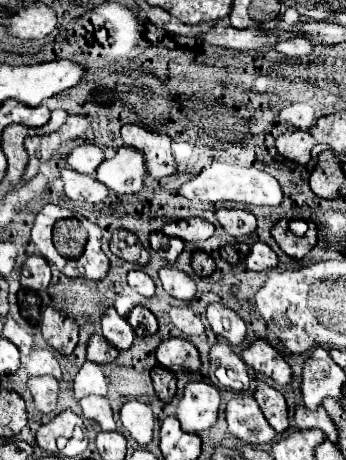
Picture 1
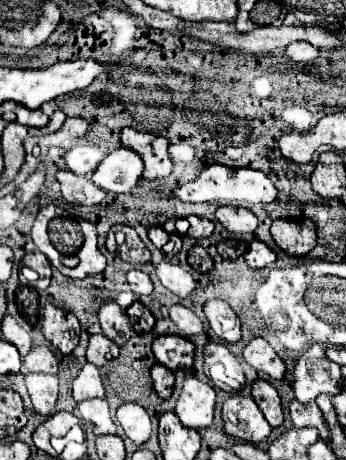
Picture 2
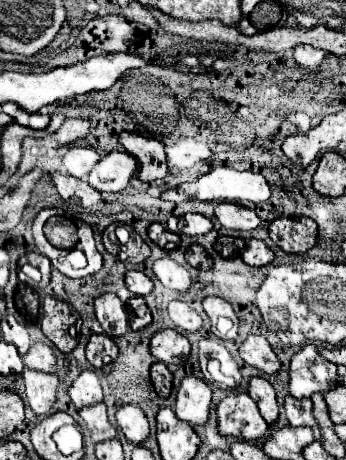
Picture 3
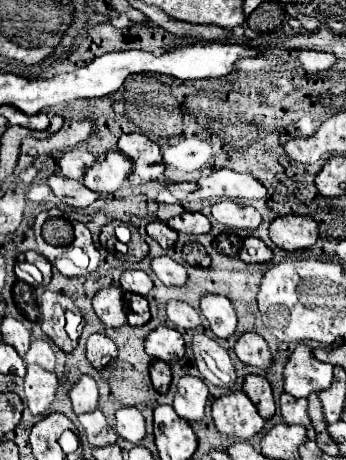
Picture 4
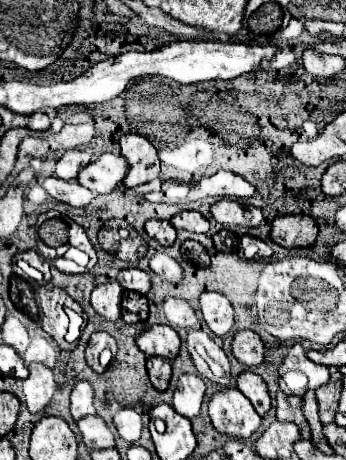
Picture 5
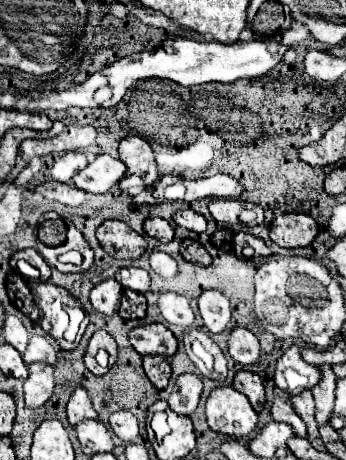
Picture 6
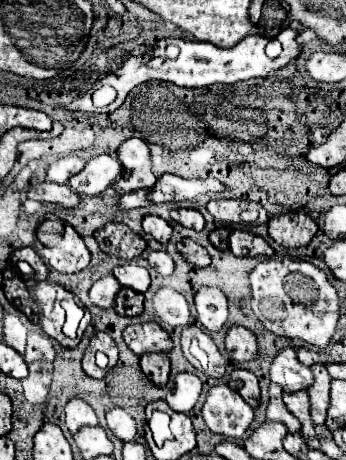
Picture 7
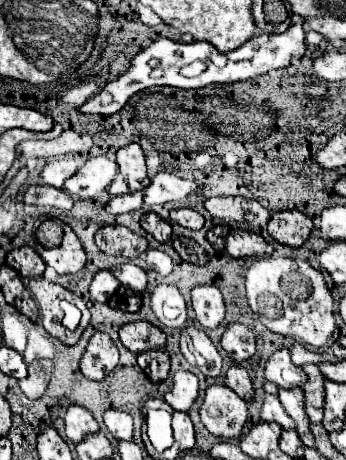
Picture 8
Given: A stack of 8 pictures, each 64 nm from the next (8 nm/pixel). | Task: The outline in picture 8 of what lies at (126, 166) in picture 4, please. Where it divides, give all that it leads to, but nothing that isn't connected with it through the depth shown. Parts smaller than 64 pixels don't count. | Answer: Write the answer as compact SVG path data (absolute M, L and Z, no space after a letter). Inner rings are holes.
M106 156L88 158L86 164L80 166L76 174L64 182L64 192L80 200L96 198L110 186L114 176L116 176L116 162L108 160Z

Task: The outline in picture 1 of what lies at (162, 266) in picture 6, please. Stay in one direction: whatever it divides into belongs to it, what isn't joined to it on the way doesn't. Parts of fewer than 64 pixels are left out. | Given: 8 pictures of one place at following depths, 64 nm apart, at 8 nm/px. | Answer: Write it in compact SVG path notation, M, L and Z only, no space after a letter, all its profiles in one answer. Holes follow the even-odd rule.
M164 266L164 268L158 270L158 276L160 276L160 282L162 282L164 290L170 296L174 296L178 300L186 300L186 302L194 298L196 284L194 284L194 280L186 272L182 272L178 268Z

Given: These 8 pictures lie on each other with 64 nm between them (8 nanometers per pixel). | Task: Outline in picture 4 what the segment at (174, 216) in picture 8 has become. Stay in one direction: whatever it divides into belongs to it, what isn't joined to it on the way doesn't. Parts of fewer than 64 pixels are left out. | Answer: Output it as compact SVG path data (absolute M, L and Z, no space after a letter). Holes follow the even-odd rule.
M184 212L170 220L172 228L186 234L206 234L210 230L210 220L200 212Z

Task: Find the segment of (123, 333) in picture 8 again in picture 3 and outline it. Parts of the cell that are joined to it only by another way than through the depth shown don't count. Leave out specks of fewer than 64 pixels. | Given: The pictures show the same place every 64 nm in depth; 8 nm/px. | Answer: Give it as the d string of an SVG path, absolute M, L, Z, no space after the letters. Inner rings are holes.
M160 330L150 340L150 354L168 366L184 364L190 354L190 344L176 330Z

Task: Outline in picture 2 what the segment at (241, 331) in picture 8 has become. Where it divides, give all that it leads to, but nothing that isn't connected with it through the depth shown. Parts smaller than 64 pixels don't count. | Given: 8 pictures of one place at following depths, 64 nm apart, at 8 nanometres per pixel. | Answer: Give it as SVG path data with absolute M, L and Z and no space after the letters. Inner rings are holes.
M252 338L242 352L242 358L256 368L258 372L268 374L274 380L282 380L286 366L282 362L282 358L272 350L272 346L264 340L264 338Z

